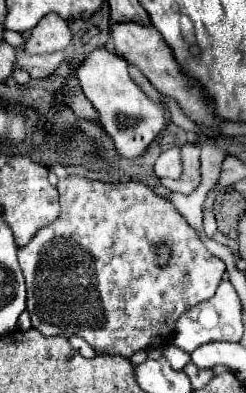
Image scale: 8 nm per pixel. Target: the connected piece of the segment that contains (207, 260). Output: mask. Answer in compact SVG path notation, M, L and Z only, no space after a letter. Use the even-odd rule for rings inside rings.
M69 176L65 180L59 180L57 182L57 190L59 190L59 200L61 200L61 214L59 218L49 224L49 226L43 226L41 230L37 230L37 234L17 250L17 258L19 258L19 264L21 264L21 270L23 270L23 276L25 276L25 282L27 282L27 310L31 314L31 324L35 330L39 330L43 336L81 336L87 344L91 344L95 350L103 350L109 352L109 354L117 354L117 356L125 356L125 358L131 358L137 350L147 350L147 348L163 348L171 342L173 338L173 324L177 322L177 318L181 314L185 314L189 308L197 306L199 302L203 300L209 300L219 282L221 282L221 276L223 276L223 270L225 270L225 264L221 258L213 256L205 244L199 240L197 232L187 224L187 220L175 210L175 206L157 196L149 186L145 184L139 184L139 182L125 182L125 184L103 184L103 182L93 182L93 180L87 180L87 178L79 178L79 176ZM165 242L171 252L173 252L173 262L169 262L169 266L165 268L157 268L157 264L153 262L155 258L155 246Z

